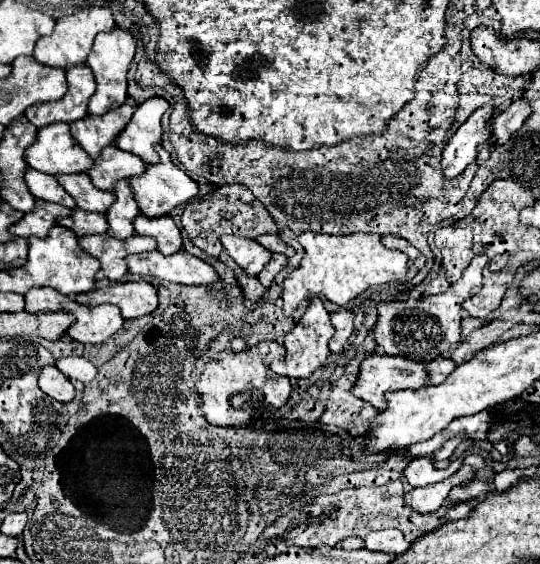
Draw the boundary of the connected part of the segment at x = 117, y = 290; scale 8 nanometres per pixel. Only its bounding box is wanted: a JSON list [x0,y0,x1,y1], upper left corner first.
[86,281,158,319]

